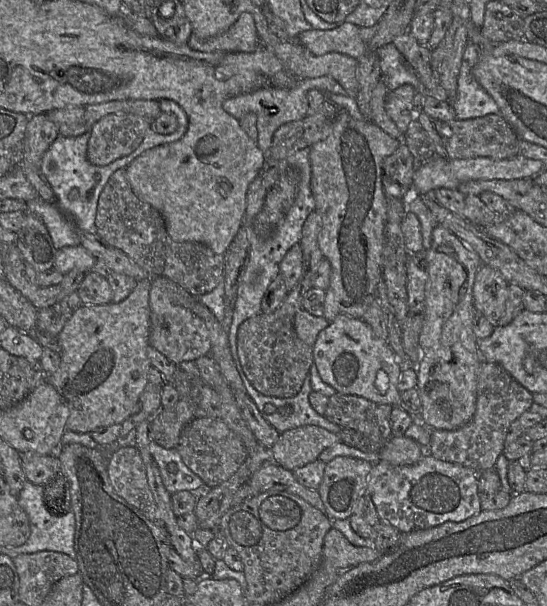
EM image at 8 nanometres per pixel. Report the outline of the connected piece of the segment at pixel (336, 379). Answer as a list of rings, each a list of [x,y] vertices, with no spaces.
[[[339,314],[318,334],[313,358],[320,378],[338,393],[402,407],[398,382],[403,368],[387,340],[376,337],[363,319]]]

